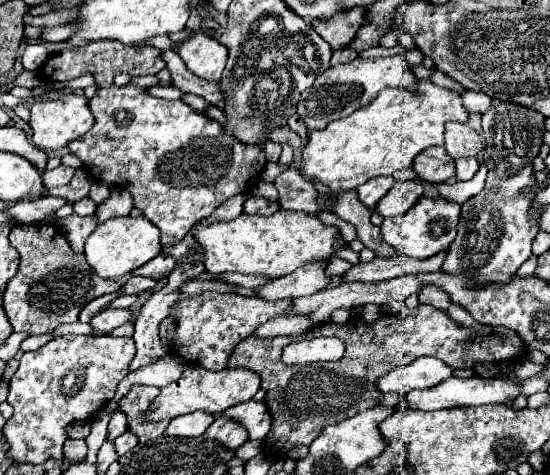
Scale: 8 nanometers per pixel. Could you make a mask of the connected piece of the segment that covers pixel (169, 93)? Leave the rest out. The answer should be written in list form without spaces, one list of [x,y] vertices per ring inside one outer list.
[[[147,87],[145,91],[153,97],[163,97],[163,99],[179,99],[183,95],[177,87]]]

